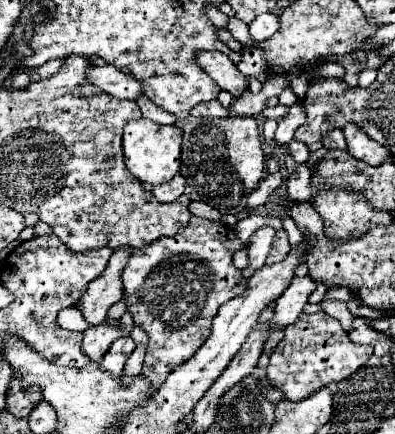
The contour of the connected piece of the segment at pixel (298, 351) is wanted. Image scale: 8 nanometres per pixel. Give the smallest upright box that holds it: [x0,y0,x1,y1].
[266,312,372,402]

